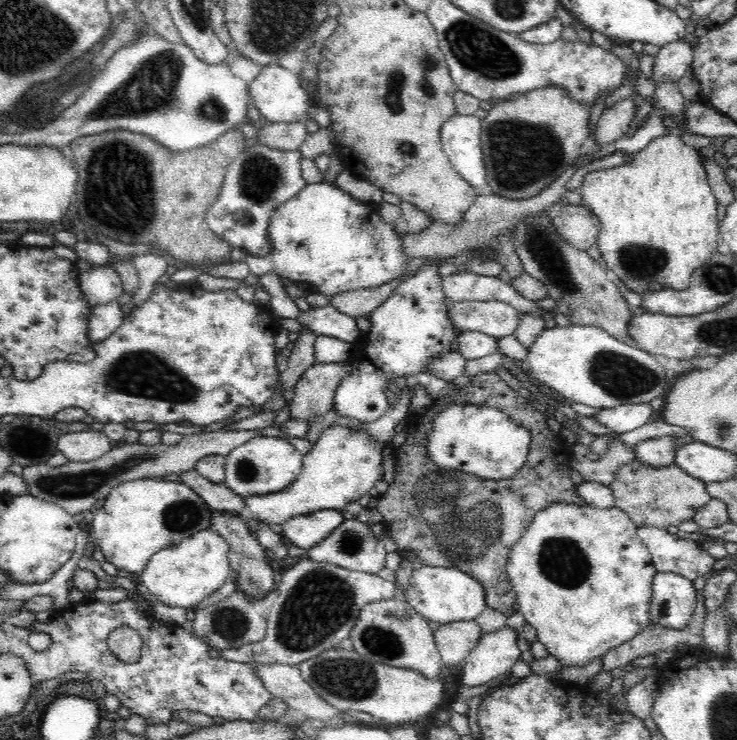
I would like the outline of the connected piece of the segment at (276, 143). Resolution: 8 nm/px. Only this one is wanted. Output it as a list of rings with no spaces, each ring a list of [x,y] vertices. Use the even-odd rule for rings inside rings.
[[[306,122],[269,123],[257,131],[257,142],[278,150],[298,150],[309,135]]]

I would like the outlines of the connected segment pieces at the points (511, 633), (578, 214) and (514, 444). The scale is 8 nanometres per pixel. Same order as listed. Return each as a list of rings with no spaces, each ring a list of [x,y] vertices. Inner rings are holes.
[[[508,625],[496,632],[483,634],[463,664],[462,684],[472,688],[510,671],[521,660],[521,651],[516,643],[518,636],[519,633]]]
[[[566,203],[551,216],[552,224],[566,243],[579,250],[587,251],[597,245],[600,219],[582,204]]]
[[[458,403],[440,409],[428,432],[428,455],[436,465],[448,470],[460,469],[478,477],[500,480],[514,478],[527,461],[531,432],[518,426],[501,410],[490,406]]]

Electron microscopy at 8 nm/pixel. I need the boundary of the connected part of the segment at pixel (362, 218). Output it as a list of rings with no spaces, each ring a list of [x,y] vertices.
[[[324,181],[307,184],[272,214],[268,227],[272,252],[268,256],[247,255],[244,261],[250,272],[258,277],[274,274],[289,279],[294,284],[310,285],[310,292],[324,294],[329,298],[342,292],[376,289],[402,279],[409,268],[411,258],[403,250],[405,232],[399,225],[385,224],[381,221],[376,206],[352,198],[337,186]]]

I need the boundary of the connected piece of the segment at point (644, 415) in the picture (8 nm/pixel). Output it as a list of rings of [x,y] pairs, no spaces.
[[[624,404],[598,409],[592,417],[613,432],[627,433],[644,426],[654,416],[650,404]]]

